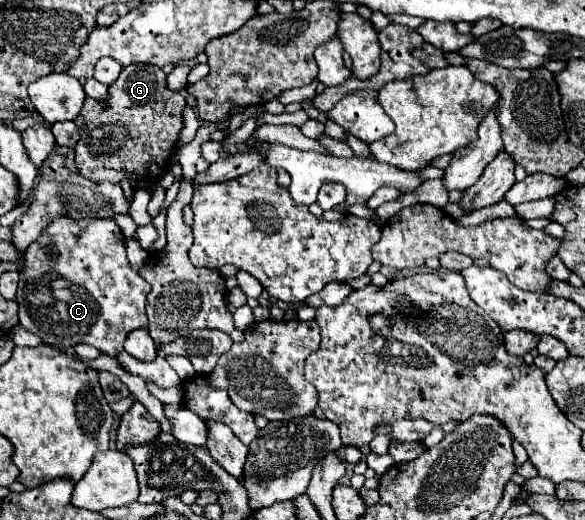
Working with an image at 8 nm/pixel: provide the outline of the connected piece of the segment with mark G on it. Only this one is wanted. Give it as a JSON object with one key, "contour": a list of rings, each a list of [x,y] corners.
{"contour":[[[132,64],[126,66],[120,78],[108,88],[106,100],[86,98],[84,108],[76,116],[76,126],[80,130],[80,140],[74,146],[76,166],[82,176],[90,180],[112,180],[120,182],[126,172],[136,172],[140,176],[160,176],[168,172],[170,158],[178,146],[178,132],[182,130],[182,110],[186,108],[186,98],[180,92],[172,92],[166,86],[166,74],[162,68],[152,64]]]}

